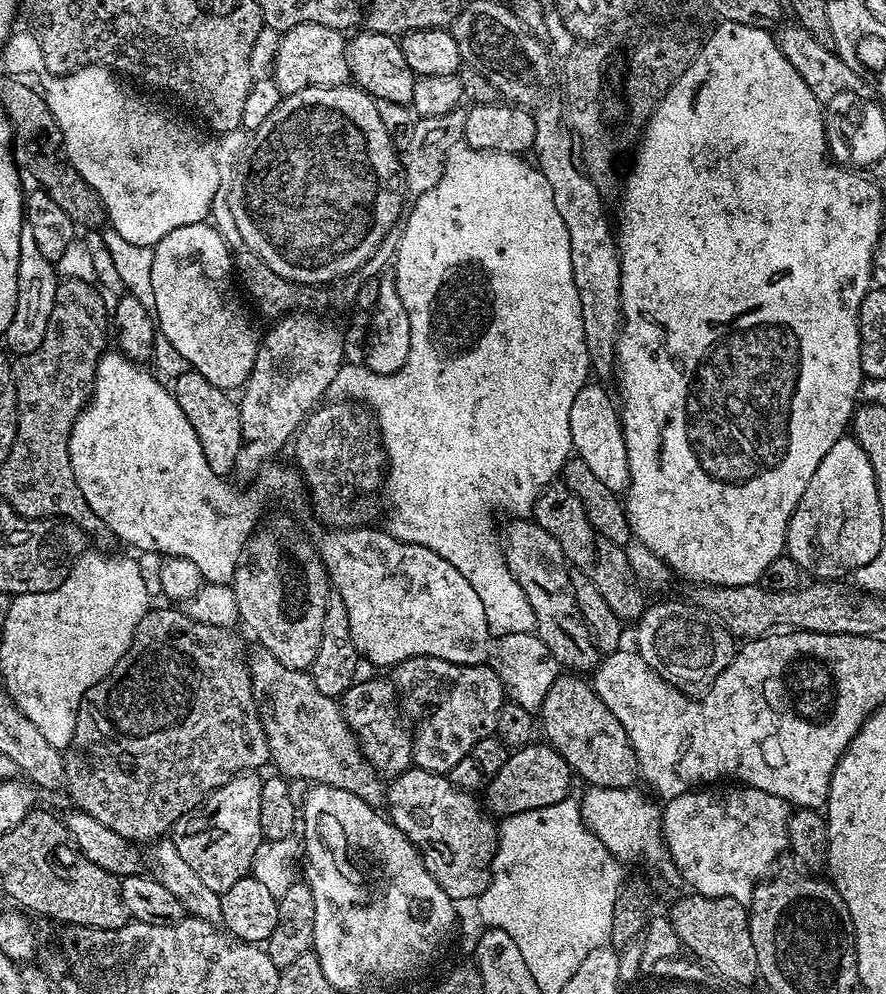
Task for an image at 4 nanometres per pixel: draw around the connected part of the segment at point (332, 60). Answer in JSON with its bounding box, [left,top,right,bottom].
[272,24,350,94]

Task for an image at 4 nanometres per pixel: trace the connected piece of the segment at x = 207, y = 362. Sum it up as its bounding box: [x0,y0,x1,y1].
[150,223,261,390]

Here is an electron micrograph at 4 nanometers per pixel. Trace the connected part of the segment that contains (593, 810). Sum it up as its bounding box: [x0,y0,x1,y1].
[580,787,689,894]

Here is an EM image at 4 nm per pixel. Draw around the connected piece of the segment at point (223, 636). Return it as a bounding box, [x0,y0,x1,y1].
[63,607,270,842]

